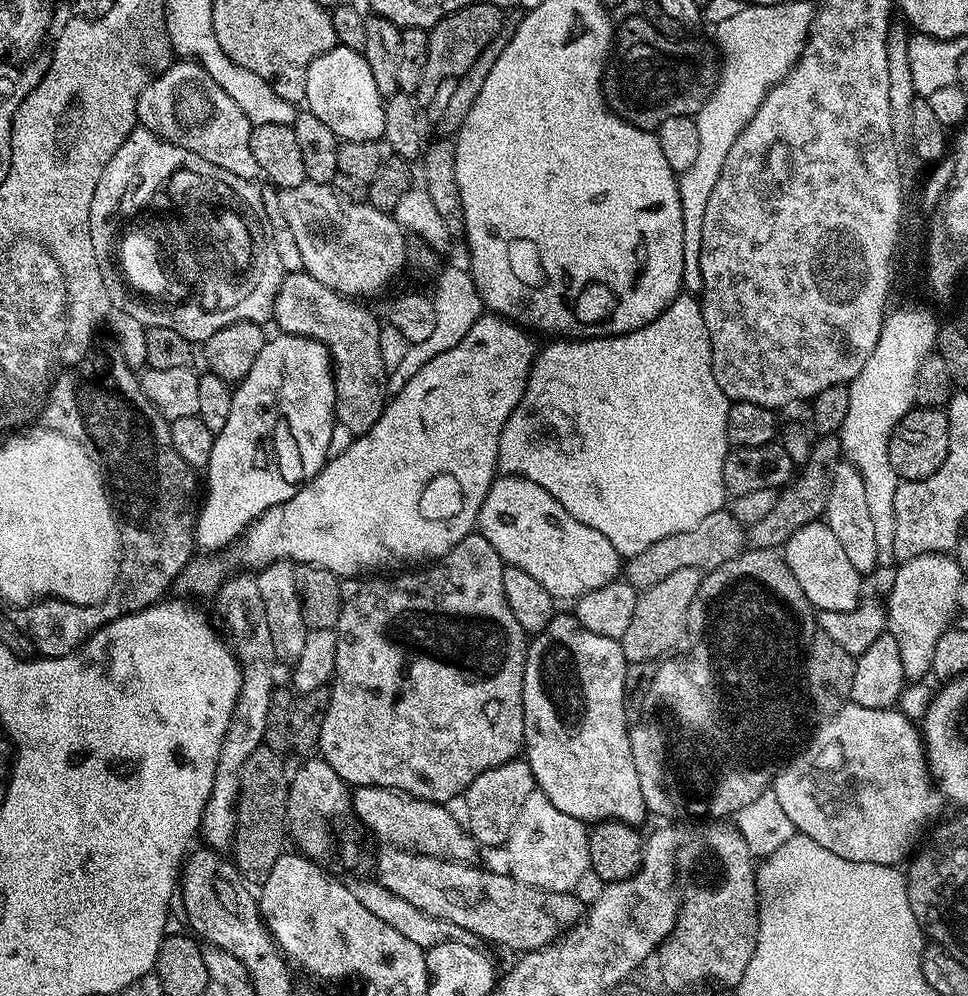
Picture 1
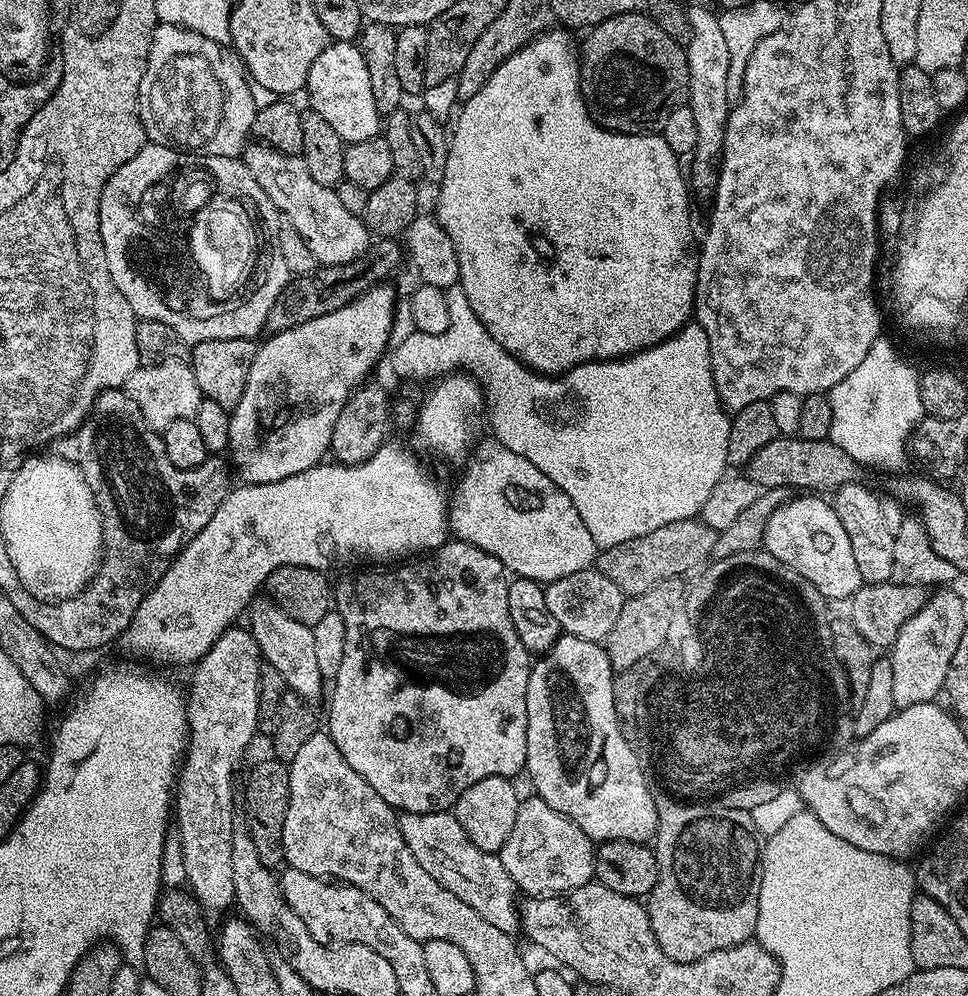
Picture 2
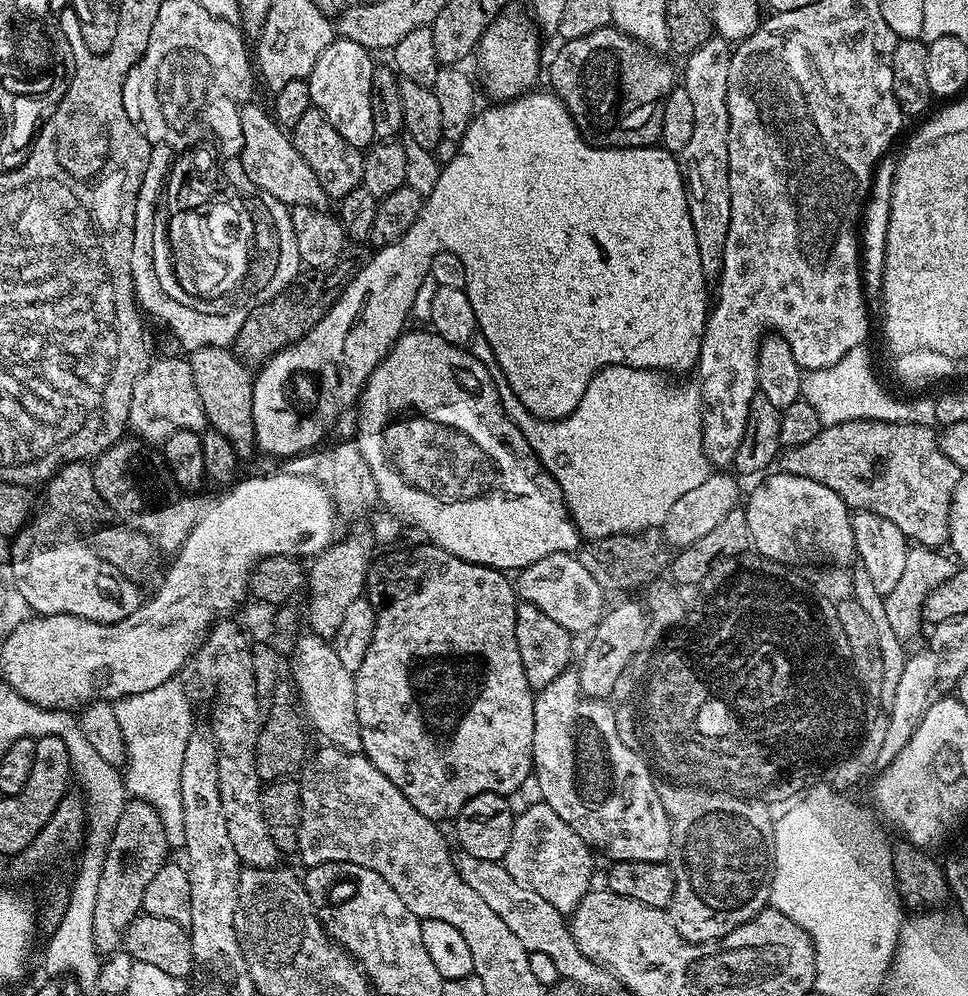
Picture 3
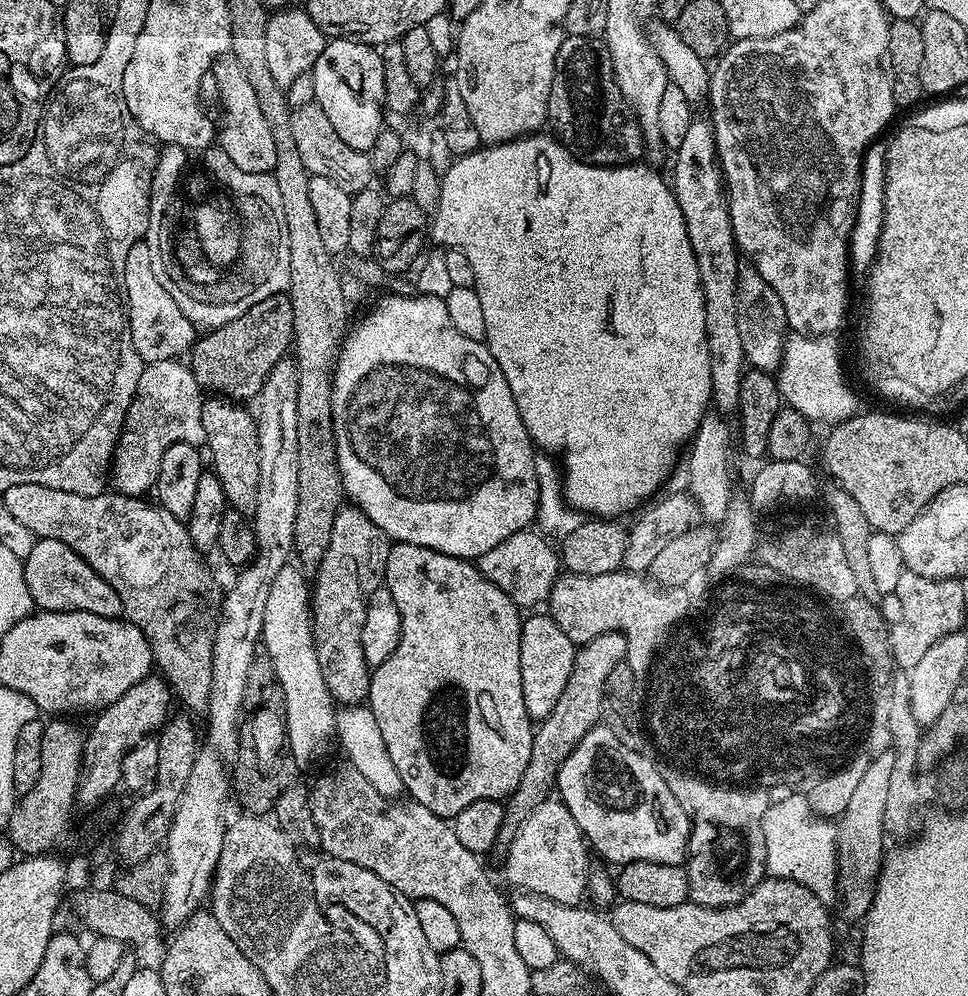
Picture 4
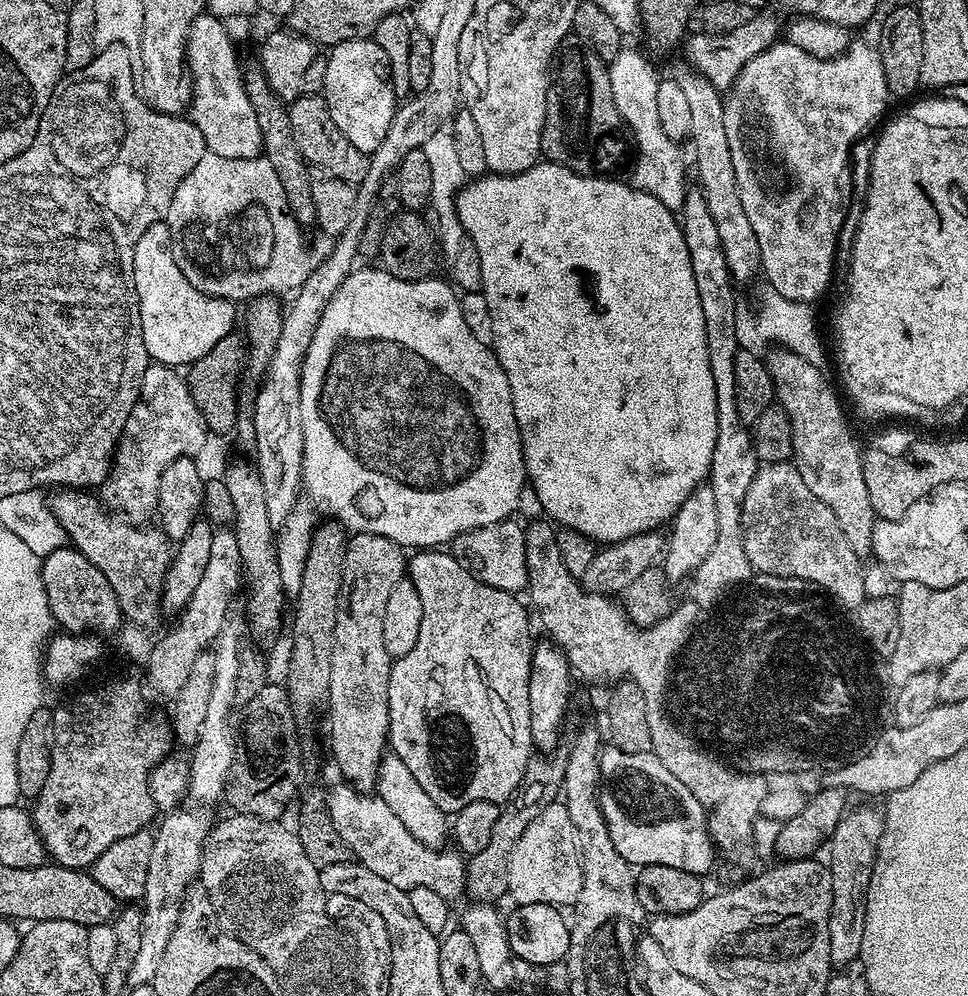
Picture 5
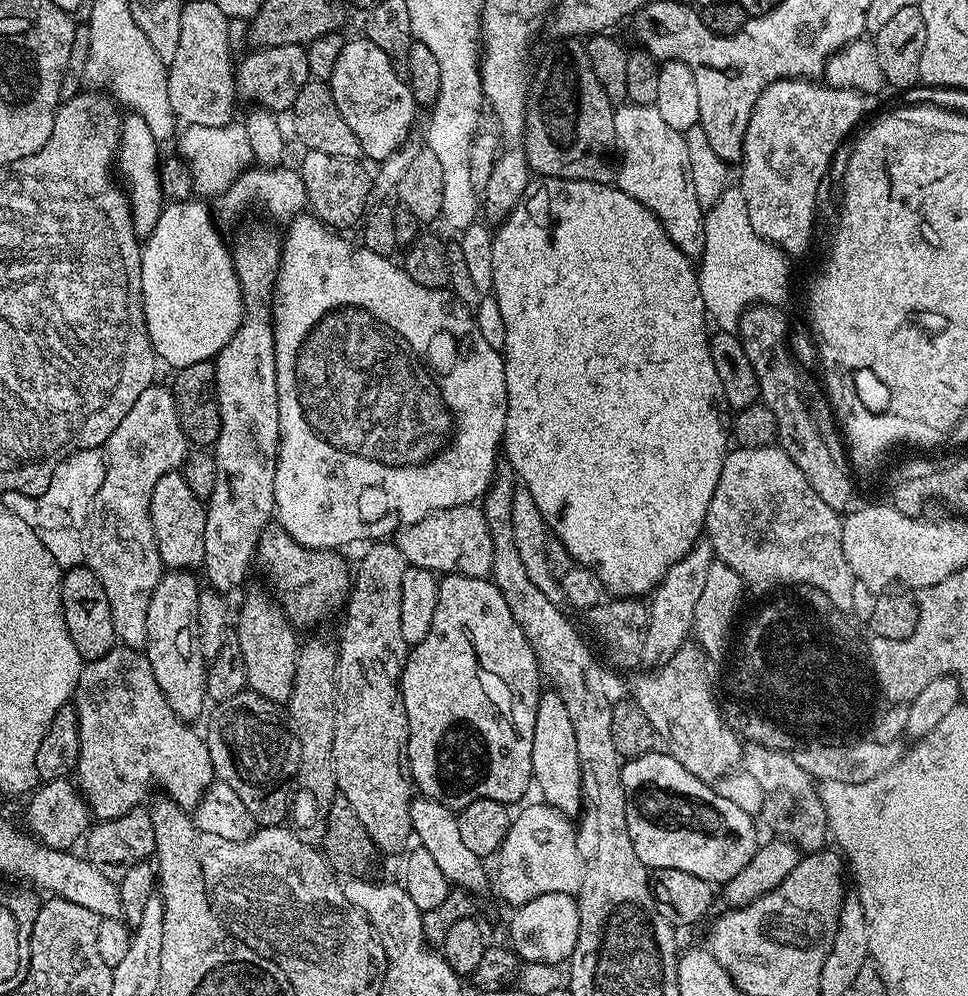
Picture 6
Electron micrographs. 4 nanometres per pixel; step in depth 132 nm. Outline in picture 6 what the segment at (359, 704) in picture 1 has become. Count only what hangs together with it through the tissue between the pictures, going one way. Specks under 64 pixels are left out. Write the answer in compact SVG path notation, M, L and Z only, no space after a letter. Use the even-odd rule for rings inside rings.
M448 574L439 581L436 589L436 609L434 622L430 622L430 634L422 638L422 642L411 645L404 661L404 669L400 672L400 693L406 706L406 722L408 723L408 765L412 767L412 778L417 789L420 788L429 800L459 810L470 806L470 802L478 802L482 798L490 798L494 802L502 802L509 806L521 803L520 799L534 784L532 774L532 755L534 754L534 718L538 714L538 698L542 691L540 667L534 658L534 650L530 650L530 642L526 642L526 634L522 634L522 626L514 622L514 614L510 614L510 606L506 606L506 598L502 598L502 590L488 578L470 578Z

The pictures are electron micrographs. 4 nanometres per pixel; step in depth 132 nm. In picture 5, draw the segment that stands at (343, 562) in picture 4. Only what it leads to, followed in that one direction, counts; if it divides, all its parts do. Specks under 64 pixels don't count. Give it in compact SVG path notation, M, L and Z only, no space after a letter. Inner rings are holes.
M357 532L348 541L338 618L334 622L334 654L330 654L330 690L326 697L328 724L332 727L332 760L343 779L359 792L371 793L376 787L376 775L380 760L386 755L388 742L388 683L393 656L382 642L382 614L386 614L386 602L390 598L390 586L405 579L406 552L401 545L378 534Z

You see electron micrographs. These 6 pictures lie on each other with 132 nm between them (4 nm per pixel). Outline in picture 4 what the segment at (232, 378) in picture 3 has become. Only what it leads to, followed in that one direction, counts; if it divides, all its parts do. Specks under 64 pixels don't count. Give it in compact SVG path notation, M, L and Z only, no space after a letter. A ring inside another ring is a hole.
M227 398L205 399L202 406L202 426L204 427L204 444L212 451L210 468L222 482L229 508L252 514L258 506L258 430L255 415L244 408L247 407L243 403L233 402Z

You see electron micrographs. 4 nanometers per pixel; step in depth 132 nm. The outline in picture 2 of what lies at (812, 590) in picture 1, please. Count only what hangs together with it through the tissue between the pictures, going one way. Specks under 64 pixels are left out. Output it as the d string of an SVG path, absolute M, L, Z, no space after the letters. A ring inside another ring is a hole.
M796 494L786 503L780 504L778 510L774 510L774 514L770 514L770 522L764 531L763 547L774 558L778 558L778 562L782 562L790 570L794 570L797 576L806 578L806 582L810 582L814 586L814 590L818 590L829 602L847 601L860 589L862 581L858 574L858 565L854 563L854 550L850 547L850 538L842 527L838 514L823 495Z

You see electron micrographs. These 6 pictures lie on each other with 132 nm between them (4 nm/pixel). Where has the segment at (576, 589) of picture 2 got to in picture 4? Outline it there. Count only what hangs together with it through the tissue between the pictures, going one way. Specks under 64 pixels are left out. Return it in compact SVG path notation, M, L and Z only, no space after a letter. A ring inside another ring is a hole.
M532 530L515 532L510 538L498 542L494 550L486 550L486 554L478 558L478 567L482 575L490 582L494 582L498 590L505 592L524 610L534 607L535 604L543 605L552 593L557 576L562 572L562 561L557 549L553 545L551 548L548 545L551 543L543 535L533 532Z

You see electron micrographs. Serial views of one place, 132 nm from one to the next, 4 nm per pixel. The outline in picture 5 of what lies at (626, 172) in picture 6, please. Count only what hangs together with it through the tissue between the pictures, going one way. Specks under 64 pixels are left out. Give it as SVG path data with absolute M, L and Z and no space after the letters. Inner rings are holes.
M628 46L621 47L620 53L608 64L610 90L614 90L614 106L624 119L632 139L636 141L636 164L630 173L633 188L658 198L662 206L679 213L690 187L690 168L684 165L684 152L679 143L662 131L662 122L658 119L658 86L661 77L656 76L656 68L640 52Z

